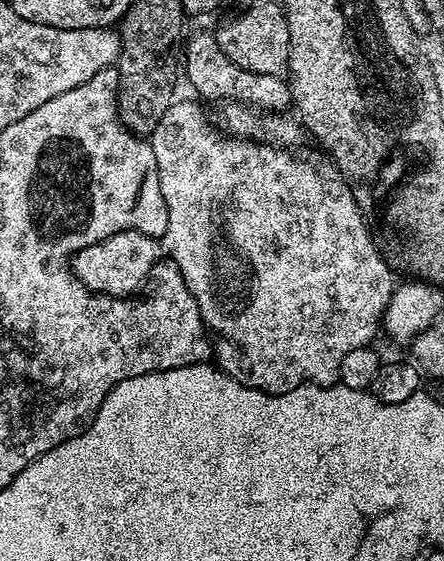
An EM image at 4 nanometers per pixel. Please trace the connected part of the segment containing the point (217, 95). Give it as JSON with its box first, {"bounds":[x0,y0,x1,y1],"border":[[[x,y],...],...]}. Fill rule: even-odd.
{"bounds":[184,33,291,112],"border":[[[213,33],[194,34],[189,38],[190,35],[184,42],[184,74],[186,70],[186,78],[190,81],[191,88],[199,94],[199,99],[211,98],[218,103],[239,102],[258,112],[286,112],[291,109],[290,84],[285,77],[264,76],[260,72],[248,72],[248,68],[240,68],[240,64],[232,64],[232,60],[224,56]]]}

